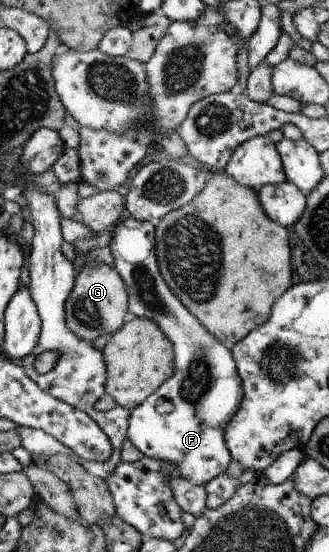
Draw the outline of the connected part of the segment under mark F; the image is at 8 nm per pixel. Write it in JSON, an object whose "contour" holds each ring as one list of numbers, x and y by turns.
{"contour":[[128,216,111,229,112,238,108,247,113,251,113,268,124,278,128,288,129,312,140,318,154,320,161,326,162,332,174,344,176,369,184,370,188,376,184,380,166,380,166,384,162,383,162,388,158,387,158,392,154,391,140,407,131,410,129,438,145,457,172,462,178,466,182,478,190,480,196,486,205,486,210,480,226,473,233,459,225,434,230,420,241,408,245,389,232,350,222,344,208,328,204,328,166,284,157,261,156,230,156,225,150,221,140,221]]}

